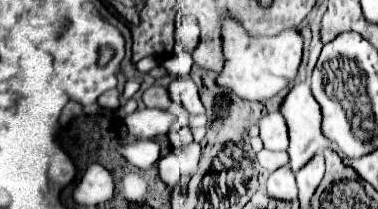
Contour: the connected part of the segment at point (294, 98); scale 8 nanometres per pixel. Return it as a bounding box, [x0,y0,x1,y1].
[279,82,337,170]

